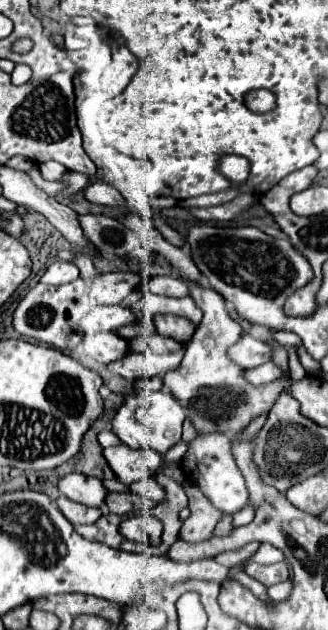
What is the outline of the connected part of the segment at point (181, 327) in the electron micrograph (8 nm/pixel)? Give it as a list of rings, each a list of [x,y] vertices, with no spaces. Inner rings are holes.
[[[155,315],[153,319],[155,319],[157,331],[161,335],[177,339],[181,343],[189,343],[193,333],[197,331],[197,323],[193,323],[185,317],[179,317],[179,315]]]

